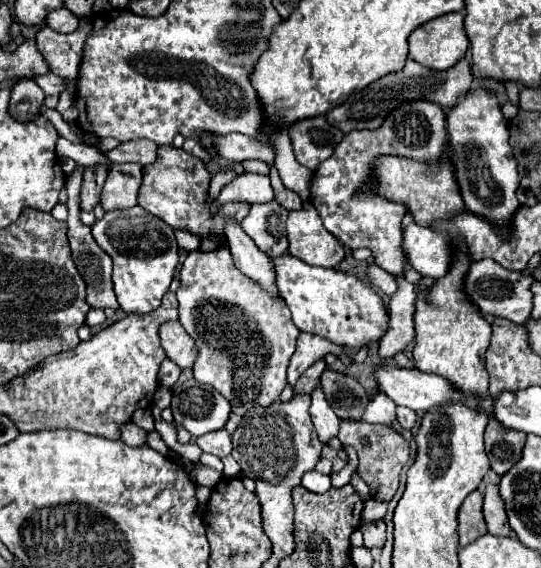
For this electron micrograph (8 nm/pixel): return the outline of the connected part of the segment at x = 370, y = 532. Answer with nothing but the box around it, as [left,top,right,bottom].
[361,519,385,547]

